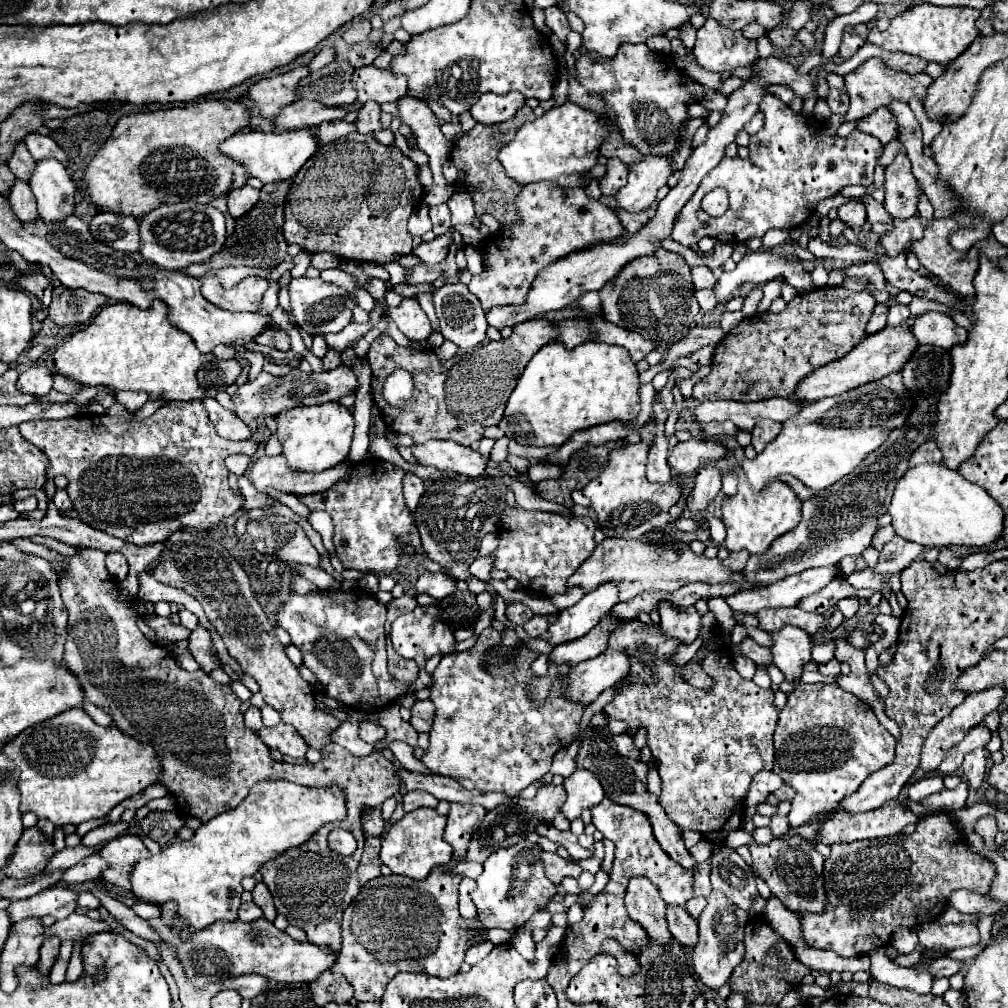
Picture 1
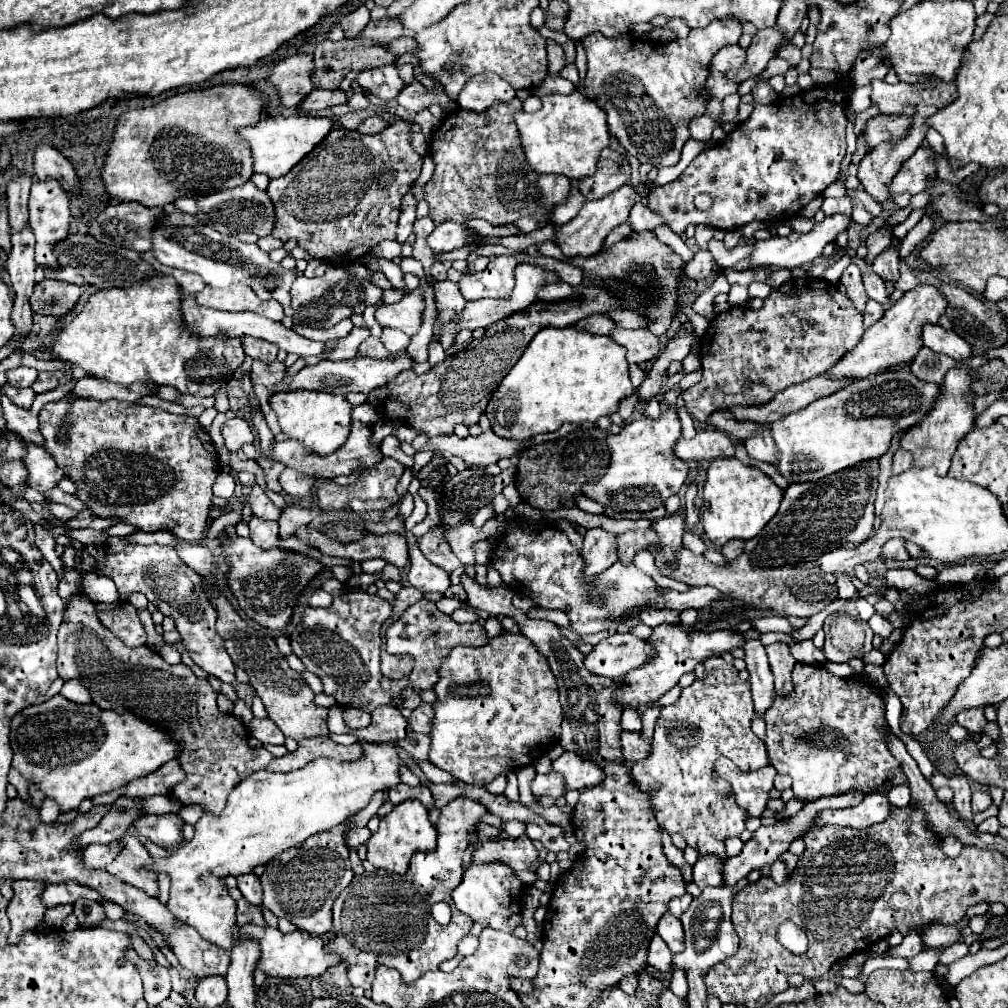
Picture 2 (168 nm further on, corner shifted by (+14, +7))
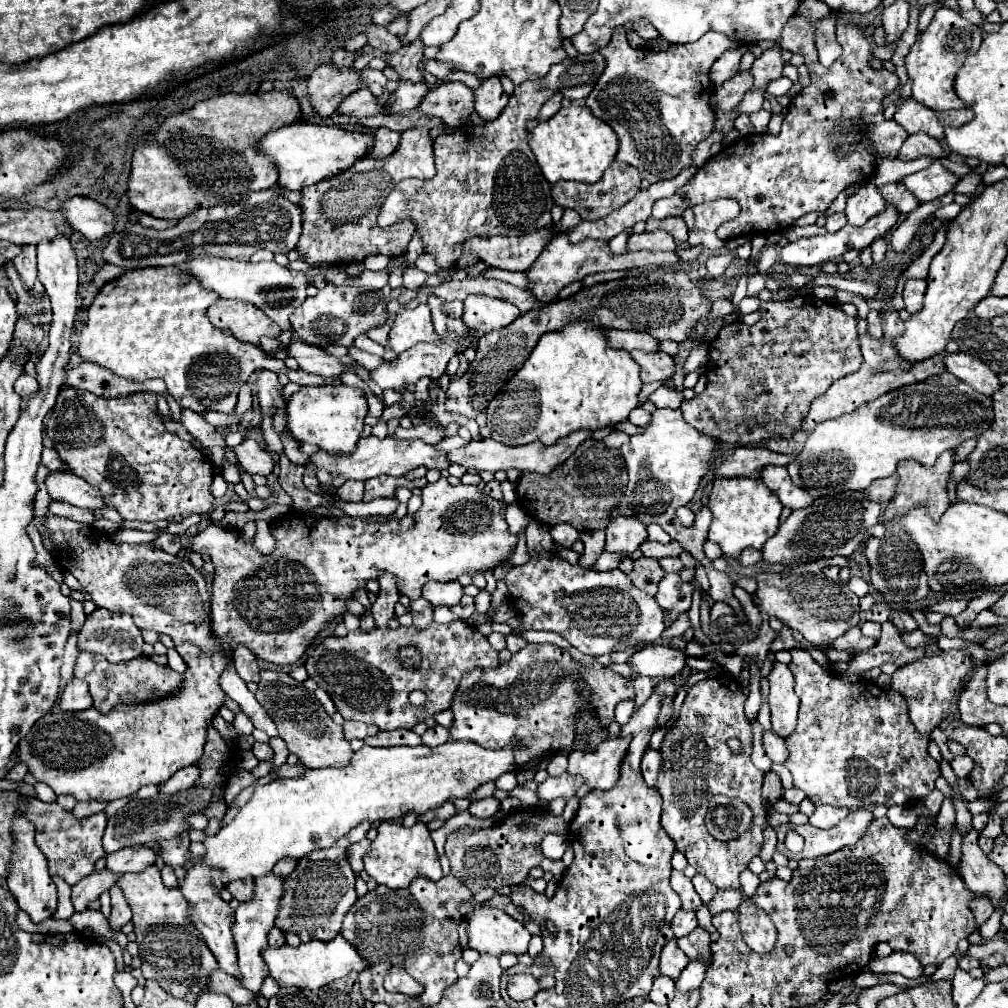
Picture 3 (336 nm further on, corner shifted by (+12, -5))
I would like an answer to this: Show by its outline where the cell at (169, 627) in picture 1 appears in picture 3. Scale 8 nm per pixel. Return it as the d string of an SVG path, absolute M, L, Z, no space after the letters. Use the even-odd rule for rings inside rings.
M98 607L84 621L78 637L78 649L100 653L112 663L128 661L142 655L144 639L132 617L126 613L112 613ZM128 637L128 641L124 641Z

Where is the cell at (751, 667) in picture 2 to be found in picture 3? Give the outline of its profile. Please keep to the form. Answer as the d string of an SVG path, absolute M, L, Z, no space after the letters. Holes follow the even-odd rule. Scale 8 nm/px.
M772 729L762 731L762 743L764 743L764 751L766 755L774 761L774 763L784 763L784 757L788 755L784 739L778 737L778 733L774 733Z

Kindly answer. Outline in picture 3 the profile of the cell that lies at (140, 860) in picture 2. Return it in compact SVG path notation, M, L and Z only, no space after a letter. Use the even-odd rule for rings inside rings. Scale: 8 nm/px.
M150 865L142 873L124 873L118 877L118 887L122 889L128 905L132 907L132 923L136 933L136 943L140 947L142 973L146 979L160 981L162 989L174 997L190 993L202 993L208 973L218 967L214 955L204 945L200 933L190 925L186 907L188 901L178 887L166 889L156 865Z

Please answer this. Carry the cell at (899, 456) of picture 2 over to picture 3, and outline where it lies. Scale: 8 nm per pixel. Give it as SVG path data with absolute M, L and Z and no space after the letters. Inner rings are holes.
M890 475L890 477L884 477L884 479L876 479L872 481L872 485L866 489L868 497L872 497L874 501L880 501L880 503L888 503L892 501L894 493L896 493L896 485L898 485L898 475Z

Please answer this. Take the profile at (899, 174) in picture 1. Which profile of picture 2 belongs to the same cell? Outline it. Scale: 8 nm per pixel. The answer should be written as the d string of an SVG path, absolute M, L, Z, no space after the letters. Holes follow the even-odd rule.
M918 149L896 173L896 177L890 183L890 195L898 193L920 193L926 189L926 173L936 173L936 163L930 155L930 149Z

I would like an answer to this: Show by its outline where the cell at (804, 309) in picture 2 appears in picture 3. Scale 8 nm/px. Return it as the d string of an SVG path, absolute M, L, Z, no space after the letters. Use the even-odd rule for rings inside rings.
M798 293L786 301L762 301L760 315L760 321L752 327L734 321L720 329L718 337L708 345L708 385L704 393L680 405L684 419L694 429L722 443L756 445L768 437L790 437L804 419L810 401L822 395L836 379L858 371L862 363L854 317L812 293Z

